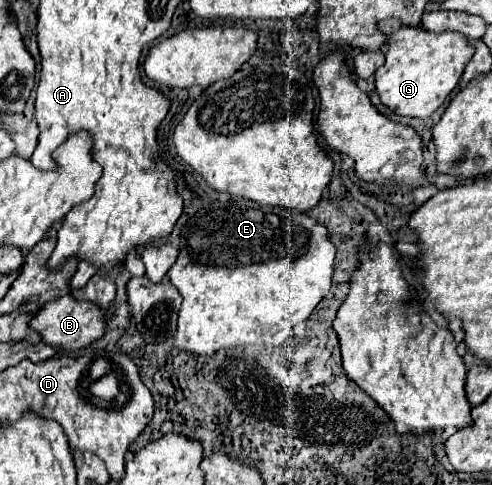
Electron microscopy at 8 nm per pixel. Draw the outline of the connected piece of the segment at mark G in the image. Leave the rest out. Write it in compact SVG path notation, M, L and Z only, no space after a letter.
M409 25L389 29L387 61L375 71L375 85L381 103L397 115L427 119L457 87L463 75L463 67L471 61L473 53L475 47L469 43L469 39L453 31L437 35L425 31L423 27Z

